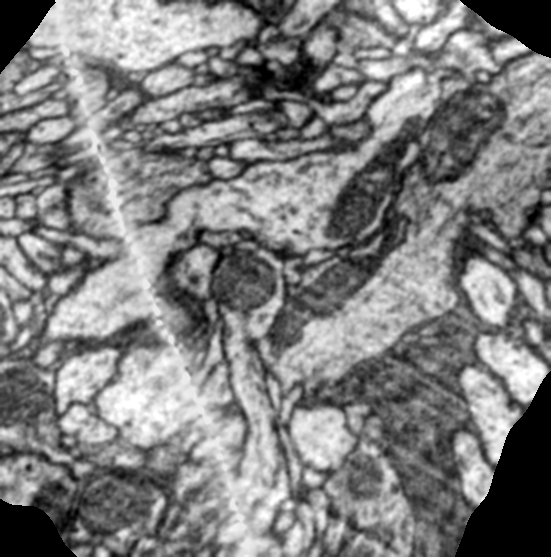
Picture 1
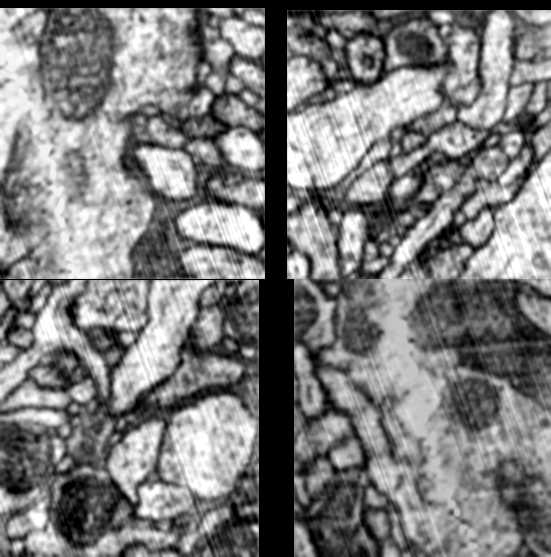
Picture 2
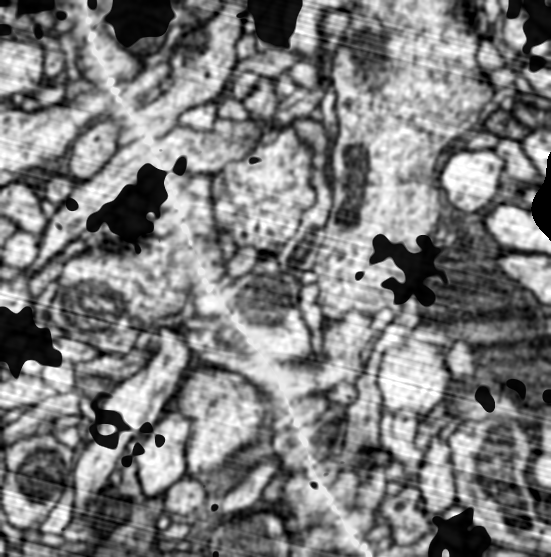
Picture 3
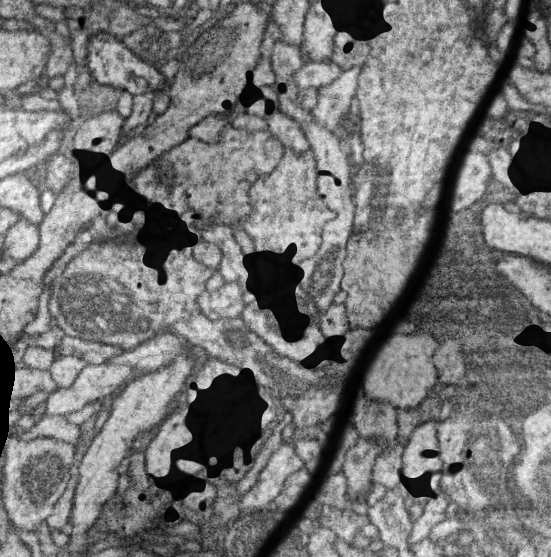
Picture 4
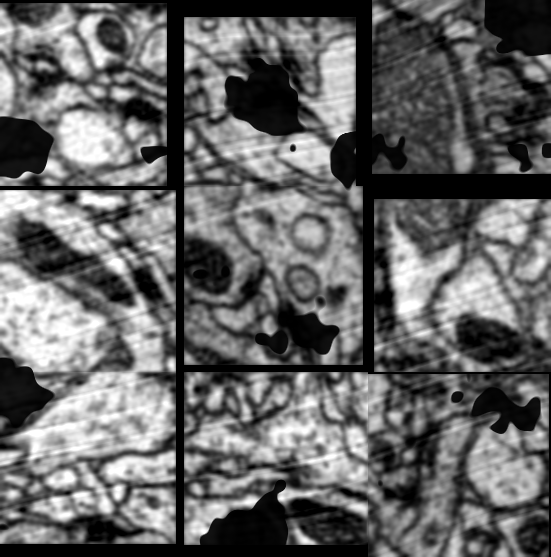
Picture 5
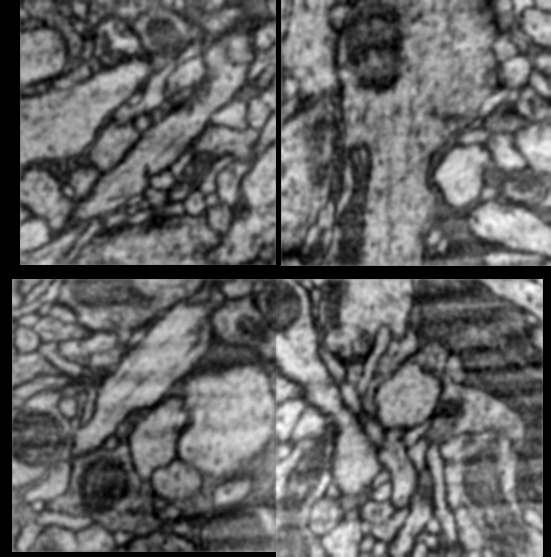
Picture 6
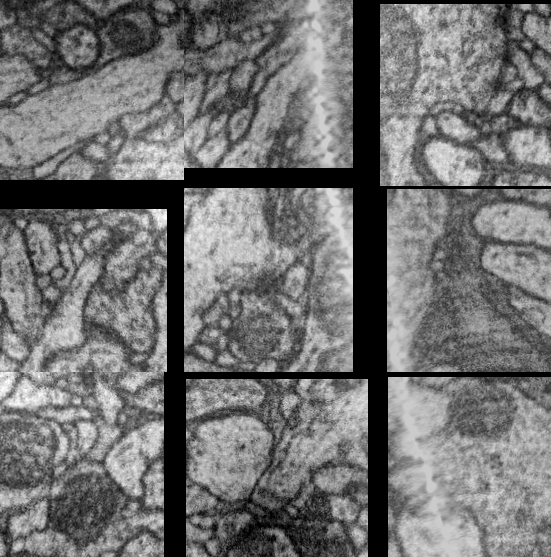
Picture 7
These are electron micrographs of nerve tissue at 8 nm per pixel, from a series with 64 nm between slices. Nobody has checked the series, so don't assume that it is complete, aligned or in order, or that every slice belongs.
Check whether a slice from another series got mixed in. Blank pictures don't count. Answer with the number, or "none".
5

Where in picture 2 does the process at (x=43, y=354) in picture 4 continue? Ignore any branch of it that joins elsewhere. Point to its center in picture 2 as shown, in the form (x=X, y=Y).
(x=6, y=352)

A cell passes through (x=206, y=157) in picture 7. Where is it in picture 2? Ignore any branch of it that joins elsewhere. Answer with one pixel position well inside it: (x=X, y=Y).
(x=520, y=167)

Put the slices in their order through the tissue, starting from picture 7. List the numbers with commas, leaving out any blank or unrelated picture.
7, 2, 1, 6, 3, 4

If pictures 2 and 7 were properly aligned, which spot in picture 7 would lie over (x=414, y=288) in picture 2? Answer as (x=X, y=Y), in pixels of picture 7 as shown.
(x=420, y=302)

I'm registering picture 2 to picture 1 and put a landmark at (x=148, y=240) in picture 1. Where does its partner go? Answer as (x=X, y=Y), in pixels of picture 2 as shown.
(x=157, y=329)

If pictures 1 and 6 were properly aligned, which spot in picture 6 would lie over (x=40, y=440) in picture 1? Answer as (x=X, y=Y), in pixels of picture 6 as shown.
(x=142, y=514)

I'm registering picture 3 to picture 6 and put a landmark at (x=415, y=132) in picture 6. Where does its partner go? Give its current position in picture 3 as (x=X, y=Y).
(x=414, y=135)

